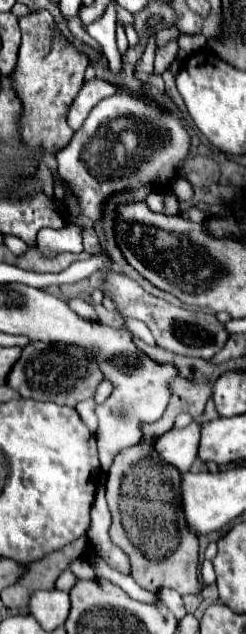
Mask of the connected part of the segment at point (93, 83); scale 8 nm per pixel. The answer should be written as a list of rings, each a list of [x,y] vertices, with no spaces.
[[[98,78],[86,82],[86,84],[82,86],[82,90],[78,92],[78,96],[74,98],[72,106],[70,106],[70,112],[68,112],[68,124],[70,124],[70,128],[72,128],[72,130],[78,130],[78,128],[82,126],[82,122],[86,120],[88,112],[90,112],[102,98],[112,96],[112,94],[116,94],[116,92],[118,92],[118,90],[116,90],[112,84],[108,84],[108,82],[104,82],[104,80],[98,80]]]

